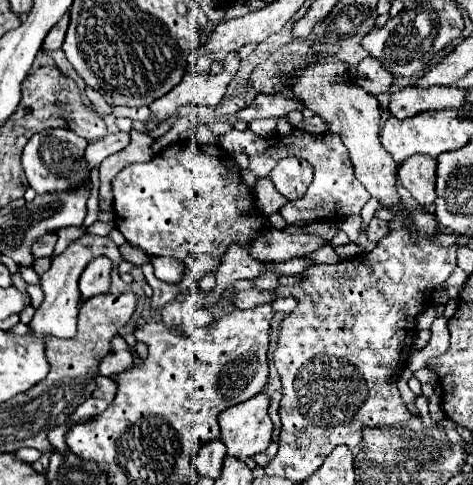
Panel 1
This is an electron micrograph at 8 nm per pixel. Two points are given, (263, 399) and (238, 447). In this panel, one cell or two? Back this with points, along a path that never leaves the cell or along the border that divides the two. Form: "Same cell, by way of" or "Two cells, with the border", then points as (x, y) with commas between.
Same cell, by way of (249, 416), (244, 441)

